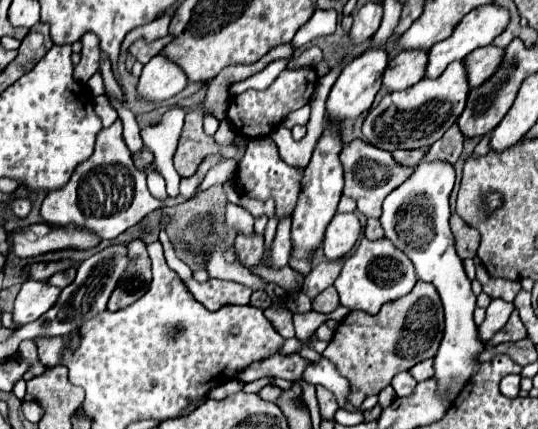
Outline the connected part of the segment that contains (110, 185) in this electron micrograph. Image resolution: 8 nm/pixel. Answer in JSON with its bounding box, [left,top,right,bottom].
[41,120,188,240]

